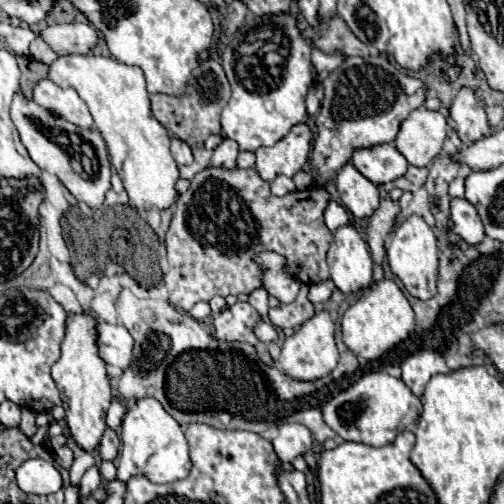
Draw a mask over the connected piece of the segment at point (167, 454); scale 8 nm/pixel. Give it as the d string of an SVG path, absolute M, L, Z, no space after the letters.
M141 398L127 408L121 428L121 440L123 450L119 458L117 478L123 482L127 482L131 476L145 474L157 484L167 484L185 478L191 470L187 440L183 436L181 424L171 414L167 414L155 398Z

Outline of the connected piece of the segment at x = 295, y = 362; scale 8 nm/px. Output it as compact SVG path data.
M327 310L317 312L307 320L307 324L301 324L293 336L287 336L281 346L281 356L277 360L277 366L297 380L317 380L327 376L339 360L339 352L335 346L335 324Z

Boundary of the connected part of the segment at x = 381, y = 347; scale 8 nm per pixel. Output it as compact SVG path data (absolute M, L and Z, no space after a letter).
M379 280L365 288L359 298L347 308L341 320L341 330L343 330L343 342L345 346L357 354L363 356L365 360L379 358L387 354L393 346L403 342L415 328L415 314L411 304L407 302L405 294L393 280Z

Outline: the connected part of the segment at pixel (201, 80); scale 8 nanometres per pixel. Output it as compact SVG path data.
M215 58L201 60L199 66L193 70L187 88L183 96L167 96L167 94L151 94L151 112L153 116L167 128L171 136L181 138L189 146L193 144L203 144L207 136L211 134L221 134L221 110L227 104L231 92L229 92L229 82L225 78L223 66Z

